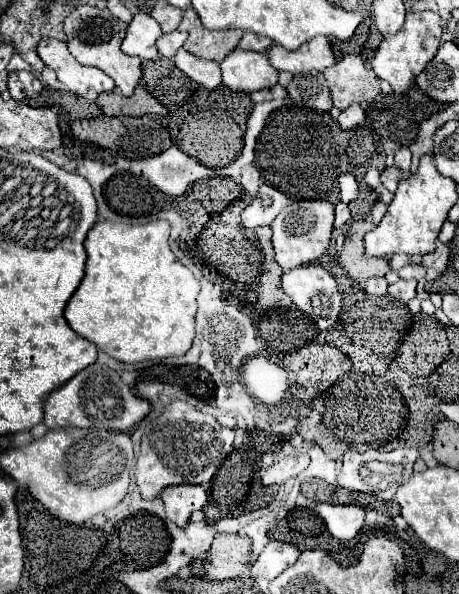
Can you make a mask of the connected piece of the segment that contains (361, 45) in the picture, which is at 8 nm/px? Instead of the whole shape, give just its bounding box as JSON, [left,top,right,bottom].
[333,17,381,61]

